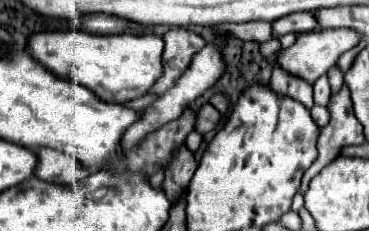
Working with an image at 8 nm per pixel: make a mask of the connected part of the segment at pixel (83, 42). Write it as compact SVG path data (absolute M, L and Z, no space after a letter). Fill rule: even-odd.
M43 31L33 33L27 39L27 53L43 65L47 71L53 71L59 79L69 79L75 85L91 89L99 99L105 103L123 103L135 97L141 97L149 91L149 87L161 77L161 53L163 53L163 39L155 34L132 35L127 33L94 35L87 31Z

